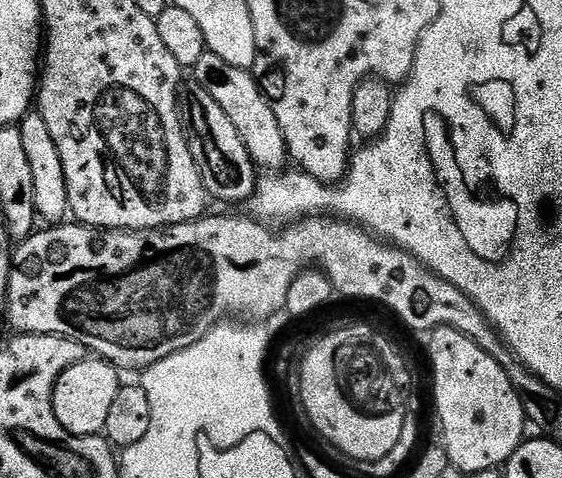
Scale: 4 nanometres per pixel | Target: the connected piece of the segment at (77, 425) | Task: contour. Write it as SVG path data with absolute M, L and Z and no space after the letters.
M87 358L68 366L54 383L52 410L54 420L64 426L67 436L97 437L104 433L104 421L108 418L112 401L120 387L119 369L109 360Z

